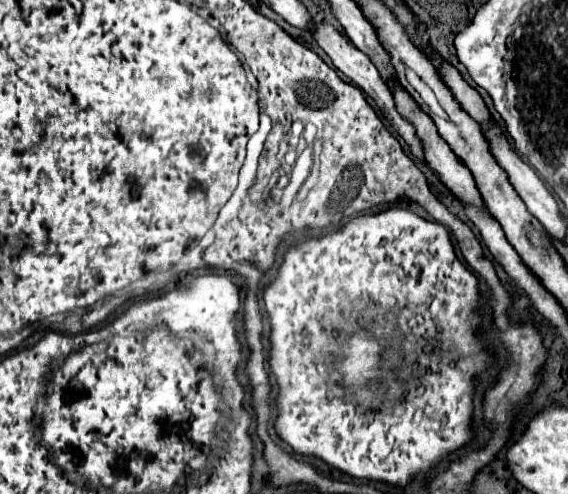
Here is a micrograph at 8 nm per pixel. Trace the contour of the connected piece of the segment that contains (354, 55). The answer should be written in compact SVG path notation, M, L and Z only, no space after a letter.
M328 22L316 24L316 28L312 28L312 36L314 36L314 40L318 42L318 46L322 46L322 50L332 58L332 64L334 64L344 76L348 76L358 88L362 88L370 98L376 100L376 104L378 104L378 108L382 110L384 118L386 118L386 120L392 124L392 128L408 142L408 146L412 148L412 154L418 156L420 160L424 160L424 156L422 156L422 144L420 144L420 140L418 140L416 134L414 134L414 126L412 126L410 122L406 122L406 120L396 112L396 106L394 106L394 100L392 100L392 92L390 92L390 88L380 80L380 72L376 72L376 66L368 60L368 56L364 56L360 50L352 48L352 42L348 42L348 40L346 40L332 24L328 24Z

